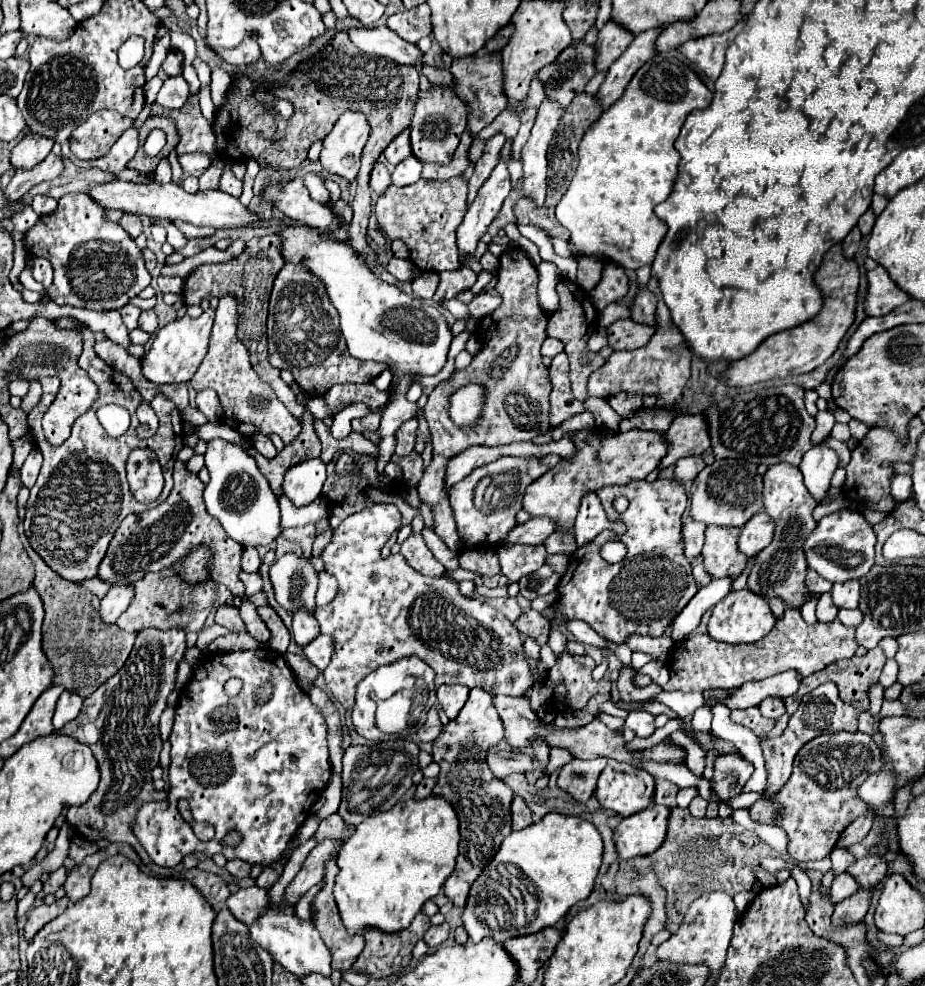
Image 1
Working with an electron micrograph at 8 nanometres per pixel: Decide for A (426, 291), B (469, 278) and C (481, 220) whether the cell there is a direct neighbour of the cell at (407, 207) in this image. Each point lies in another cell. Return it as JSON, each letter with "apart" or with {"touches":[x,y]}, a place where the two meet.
{"A":{"touches":[430,271]},"B":{"touches":[449,270]},"C":{"touches":[455,234]}}

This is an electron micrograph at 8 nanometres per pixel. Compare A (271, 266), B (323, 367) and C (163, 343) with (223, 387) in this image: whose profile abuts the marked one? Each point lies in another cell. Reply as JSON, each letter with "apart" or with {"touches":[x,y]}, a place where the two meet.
{"A":{"touches":[251,363]},"B":"apart","C":{"touches":[208,346]}}

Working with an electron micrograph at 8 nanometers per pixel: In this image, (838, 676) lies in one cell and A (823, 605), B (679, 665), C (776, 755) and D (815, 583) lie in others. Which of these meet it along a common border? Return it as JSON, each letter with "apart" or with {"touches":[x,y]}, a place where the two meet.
{"A":"apart","B":{"touches":[827,665]},"C":{"touches":[838,695]},"D":"apart"}

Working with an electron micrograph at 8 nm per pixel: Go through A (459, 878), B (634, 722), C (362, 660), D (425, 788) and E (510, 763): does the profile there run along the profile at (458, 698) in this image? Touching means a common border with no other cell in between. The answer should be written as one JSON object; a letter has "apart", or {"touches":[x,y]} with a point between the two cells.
{"A":{"touches":[462,706]},"B":"apart","C":{"touches":[458,684]},"D":"apart","E":"apart"}

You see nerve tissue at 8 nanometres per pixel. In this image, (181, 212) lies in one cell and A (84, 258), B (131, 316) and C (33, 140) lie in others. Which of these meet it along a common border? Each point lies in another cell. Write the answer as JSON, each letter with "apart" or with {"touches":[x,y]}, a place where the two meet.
{"A":{"touches":[94,202]},"B":"apart","C":"apart"}

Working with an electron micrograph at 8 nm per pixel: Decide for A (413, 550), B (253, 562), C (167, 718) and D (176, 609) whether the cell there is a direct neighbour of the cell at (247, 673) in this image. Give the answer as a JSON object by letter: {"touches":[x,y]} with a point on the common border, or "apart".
{"A":"apart","B":"apart","C":{"touches":[172,724]},"D":"apart"}

